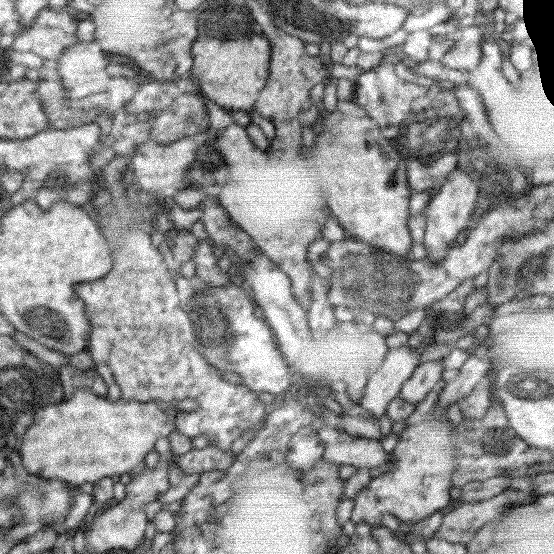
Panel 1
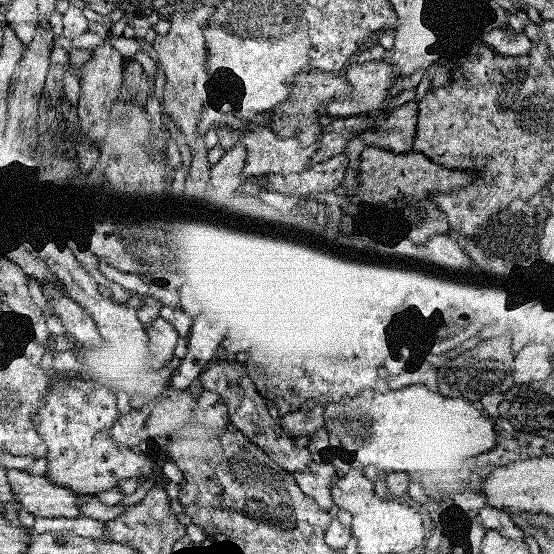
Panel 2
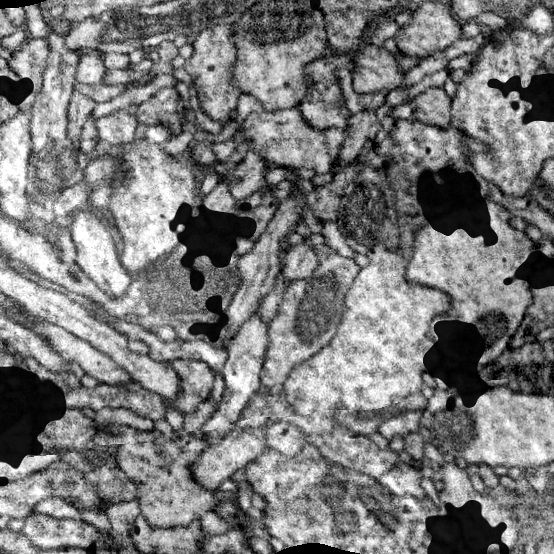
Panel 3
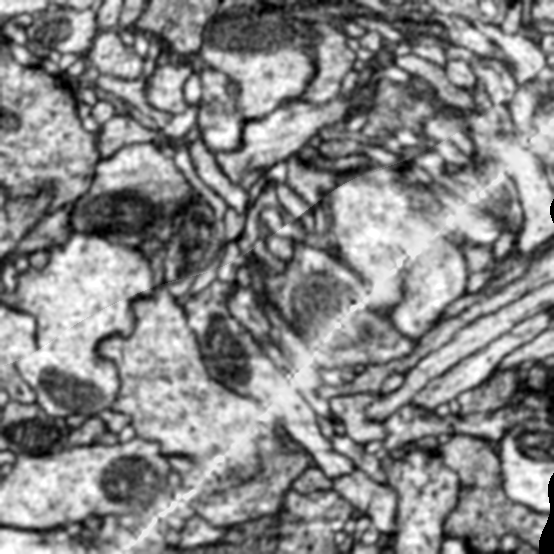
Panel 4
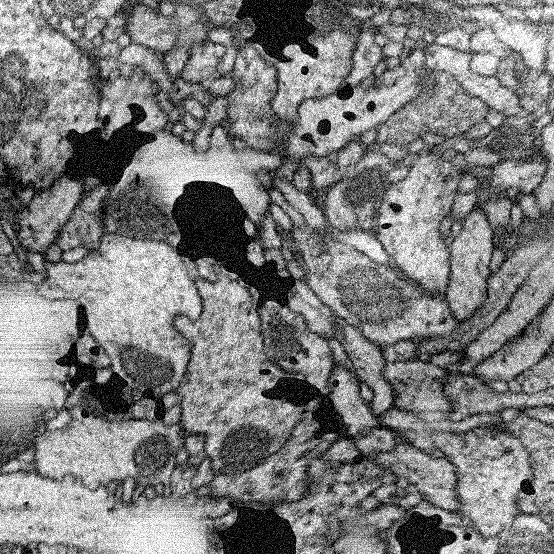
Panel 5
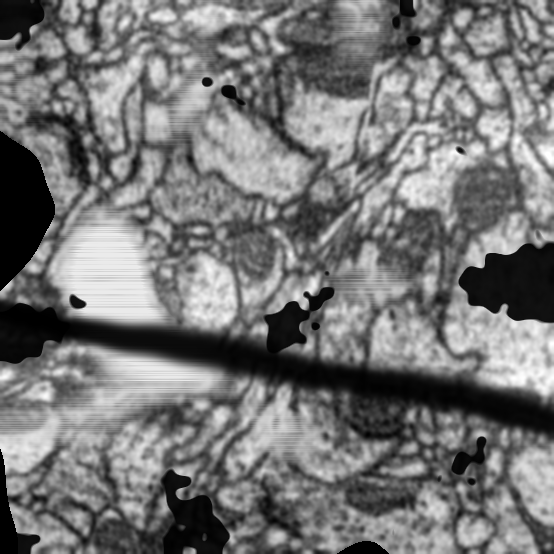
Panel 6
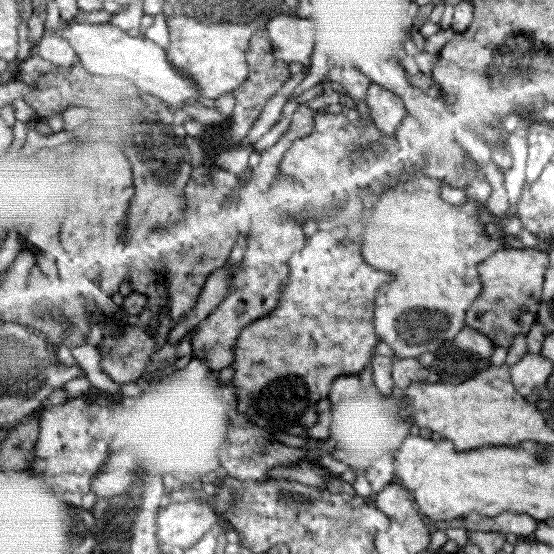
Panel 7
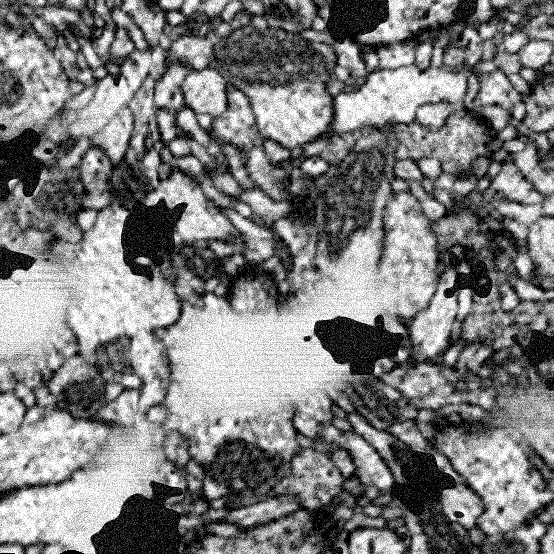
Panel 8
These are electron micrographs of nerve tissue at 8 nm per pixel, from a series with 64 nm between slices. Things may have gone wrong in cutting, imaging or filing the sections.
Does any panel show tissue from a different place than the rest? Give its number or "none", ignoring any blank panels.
none

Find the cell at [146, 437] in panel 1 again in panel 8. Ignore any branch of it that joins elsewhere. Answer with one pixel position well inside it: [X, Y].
[46, 448]

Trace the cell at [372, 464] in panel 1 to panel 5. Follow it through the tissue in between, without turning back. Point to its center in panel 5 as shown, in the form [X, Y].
[432, 476]

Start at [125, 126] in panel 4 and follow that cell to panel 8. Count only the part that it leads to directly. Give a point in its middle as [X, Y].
[113, 139]

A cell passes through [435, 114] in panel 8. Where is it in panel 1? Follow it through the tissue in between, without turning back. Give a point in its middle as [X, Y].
[416, 43]

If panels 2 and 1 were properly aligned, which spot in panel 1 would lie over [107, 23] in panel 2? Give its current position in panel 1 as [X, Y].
[377, 54]

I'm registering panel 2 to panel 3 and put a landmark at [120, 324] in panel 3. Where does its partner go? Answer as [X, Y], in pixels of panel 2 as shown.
[93, 264]

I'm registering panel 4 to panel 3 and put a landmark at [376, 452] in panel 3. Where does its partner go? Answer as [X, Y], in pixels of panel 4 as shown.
[213, 505]

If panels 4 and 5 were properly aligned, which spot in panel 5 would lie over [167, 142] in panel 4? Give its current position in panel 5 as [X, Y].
[185, 125]

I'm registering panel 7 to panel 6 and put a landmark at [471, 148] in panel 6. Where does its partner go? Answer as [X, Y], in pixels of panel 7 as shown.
[361, 121]

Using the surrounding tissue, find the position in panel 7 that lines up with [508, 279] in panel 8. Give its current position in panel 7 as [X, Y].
[14, 255]

